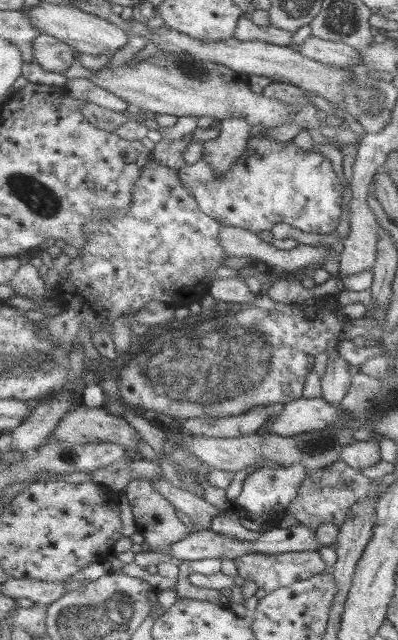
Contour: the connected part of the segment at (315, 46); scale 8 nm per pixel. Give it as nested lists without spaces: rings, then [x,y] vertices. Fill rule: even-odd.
[[[309,35],[300,44],[294,47],[296,51],[308,59],[313,59],[314,61],[319,61],[324,65],[331,65],[336,67],[350,67],[350,70],[357,70],[357,59],[359,59],[359,53],[353,47],[343,43],[331,42],[328,40],[323,40],[312,35]]]

